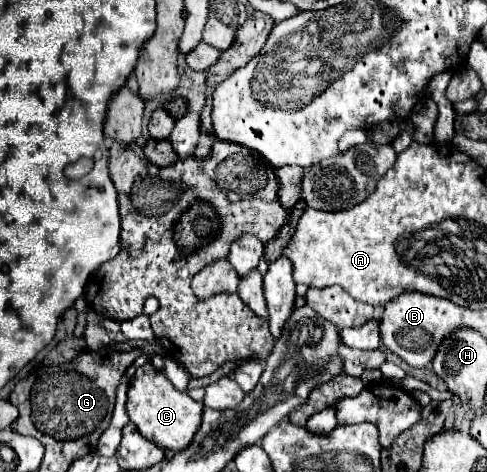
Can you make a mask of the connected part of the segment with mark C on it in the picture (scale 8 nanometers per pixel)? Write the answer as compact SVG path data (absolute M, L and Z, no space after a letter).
M151 363L137 369L135 379L129 385L127 393L127 413L131 421L139 427L141 435L153 441L159 449L165 451L183 451L191 445L195 433L201 427L203 403L191 399L187 393L177 391L165 373L155 371Z

